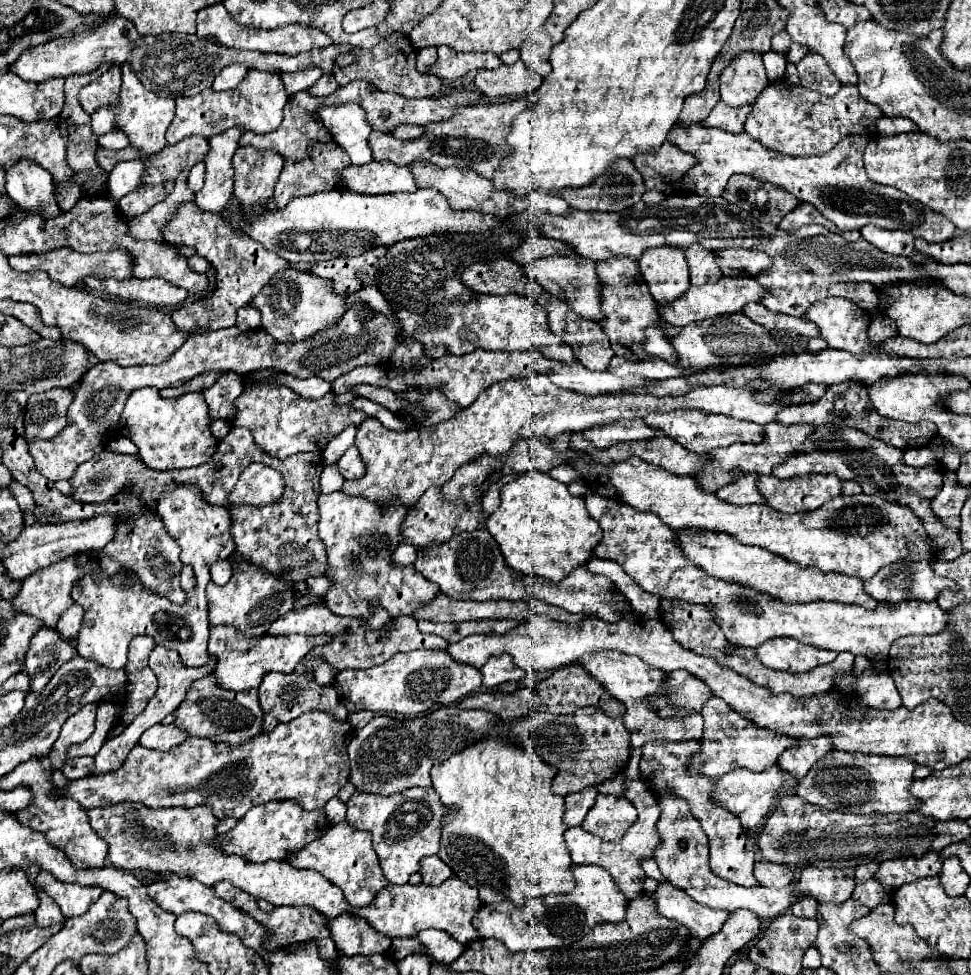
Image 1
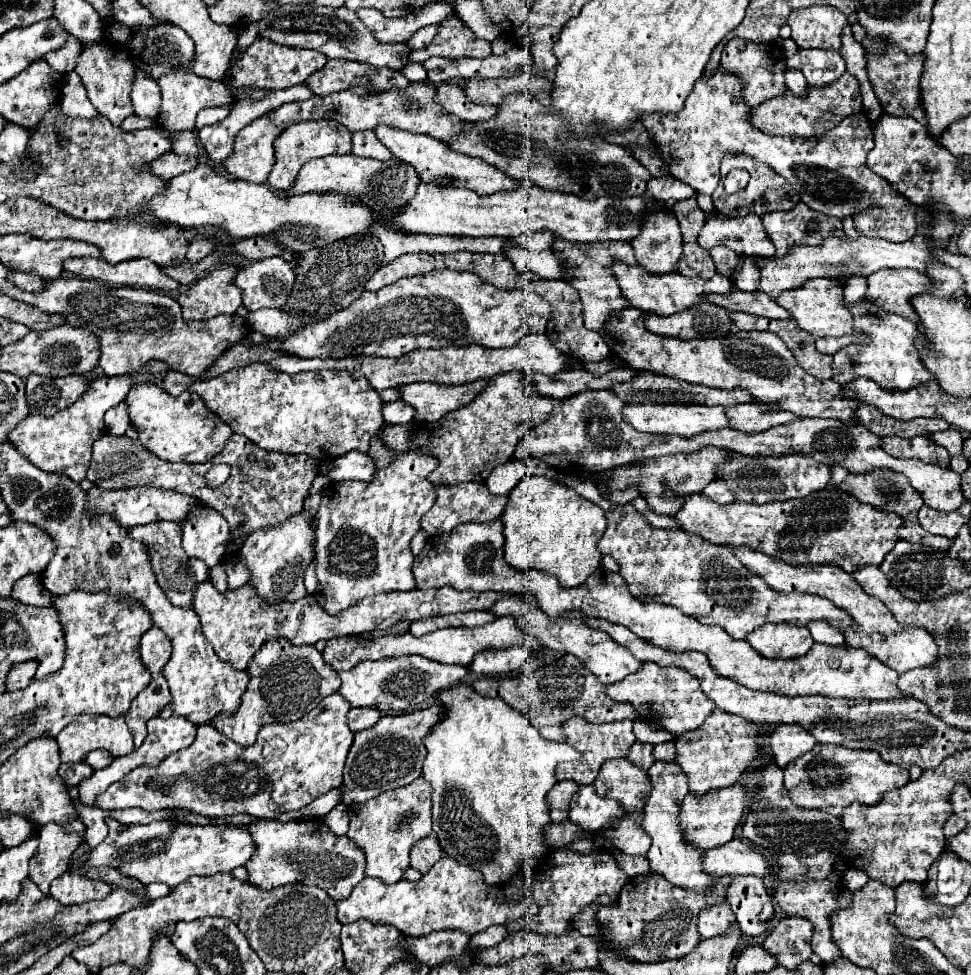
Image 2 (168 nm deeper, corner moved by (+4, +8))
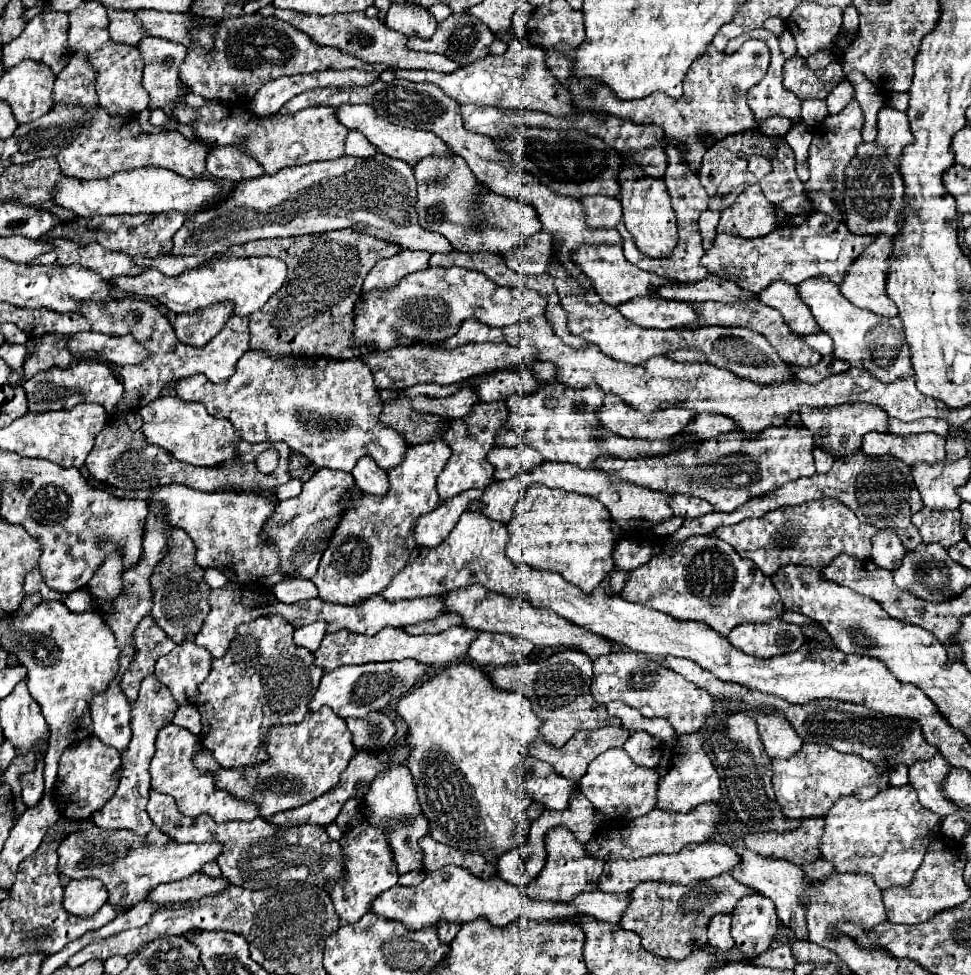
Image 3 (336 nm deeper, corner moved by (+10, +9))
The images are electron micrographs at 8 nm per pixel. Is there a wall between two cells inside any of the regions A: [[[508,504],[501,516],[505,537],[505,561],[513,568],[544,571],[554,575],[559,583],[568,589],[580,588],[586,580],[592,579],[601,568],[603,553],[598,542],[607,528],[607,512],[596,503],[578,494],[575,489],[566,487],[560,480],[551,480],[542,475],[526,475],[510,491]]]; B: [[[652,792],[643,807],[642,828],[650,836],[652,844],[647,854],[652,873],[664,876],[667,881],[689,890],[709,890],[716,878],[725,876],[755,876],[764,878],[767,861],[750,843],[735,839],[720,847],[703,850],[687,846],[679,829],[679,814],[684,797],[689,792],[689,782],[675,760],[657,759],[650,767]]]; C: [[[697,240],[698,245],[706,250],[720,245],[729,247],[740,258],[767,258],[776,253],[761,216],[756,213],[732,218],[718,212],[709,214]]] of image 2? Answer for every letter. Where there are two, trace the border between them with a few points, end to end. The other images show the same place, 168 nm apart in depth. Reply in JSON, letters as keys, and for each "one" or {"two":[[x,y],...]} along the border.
{"A":"one","B":{"two":[[703,850],[700,867],[715,878]]},"C":"one"}

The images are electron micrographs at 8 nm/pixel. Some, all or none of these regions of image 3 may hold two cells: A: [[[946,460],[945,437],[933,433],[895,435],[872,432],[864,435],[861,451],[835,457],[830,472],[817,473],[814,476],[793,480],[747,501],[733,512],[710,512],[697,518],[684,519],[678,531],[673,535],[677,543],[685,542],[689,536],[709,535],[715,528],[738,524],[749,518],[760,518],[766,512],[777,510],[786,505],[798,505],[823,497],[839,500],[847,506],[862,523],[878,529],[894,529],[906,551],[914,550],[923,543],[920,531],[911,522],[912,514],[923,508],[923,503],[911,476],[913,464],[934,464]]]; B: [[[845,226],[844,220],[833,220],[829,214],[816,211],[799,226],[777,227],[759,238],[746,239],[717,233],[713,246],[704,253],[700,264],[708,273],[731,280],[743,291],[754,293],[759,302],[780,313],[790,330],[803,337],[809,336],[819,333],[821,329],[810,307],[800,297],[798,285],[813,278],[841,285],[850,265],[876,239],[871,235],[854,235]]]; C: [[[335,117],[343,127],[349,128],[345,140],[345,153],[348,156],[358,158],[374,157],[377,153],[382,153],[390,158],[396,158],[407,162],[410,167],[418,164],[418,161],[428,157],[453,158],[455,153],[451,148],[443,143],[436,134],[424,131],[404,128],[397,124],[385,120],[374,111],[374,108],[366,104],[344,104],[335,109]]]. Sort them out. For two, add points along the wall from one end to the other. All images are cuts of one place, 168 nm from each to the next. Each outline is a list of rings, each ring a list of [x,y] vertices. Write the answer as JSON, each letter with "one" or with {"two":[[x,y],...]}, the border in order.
{"A":{"two":[[860,451],[870,455],[892,455],[901,459],[910,467]]},"B":{"two":[[797,286],[785,281],[774,280],[757,295]]},"C":{"two":[[349,130],[359,131],[379,152]]}}

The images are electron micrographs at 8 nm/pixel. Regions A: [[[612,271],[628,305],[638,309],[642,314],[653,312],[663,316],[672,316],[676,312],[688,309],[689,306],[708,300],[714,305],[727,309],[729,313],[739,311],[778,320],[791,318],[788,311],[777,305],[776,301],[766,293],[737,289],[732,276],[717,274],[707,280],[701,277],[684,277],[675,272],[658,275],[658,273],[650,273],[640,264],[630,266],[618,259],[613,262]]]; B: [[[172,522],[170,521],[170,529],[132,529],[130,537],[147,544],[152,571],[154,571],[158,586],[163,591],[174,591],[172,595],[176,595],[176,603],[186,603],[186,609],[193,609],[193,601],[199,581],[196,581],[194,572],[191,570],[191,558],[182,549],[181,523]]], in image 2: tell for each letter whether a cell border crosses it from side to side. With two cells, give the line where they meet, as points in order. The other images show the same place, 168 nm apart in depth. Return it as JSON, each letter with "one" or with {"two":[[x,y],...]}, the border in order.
{"A":{"two":[[734,286],[727,294],[710,293],[705,299]]},"B":"one"}

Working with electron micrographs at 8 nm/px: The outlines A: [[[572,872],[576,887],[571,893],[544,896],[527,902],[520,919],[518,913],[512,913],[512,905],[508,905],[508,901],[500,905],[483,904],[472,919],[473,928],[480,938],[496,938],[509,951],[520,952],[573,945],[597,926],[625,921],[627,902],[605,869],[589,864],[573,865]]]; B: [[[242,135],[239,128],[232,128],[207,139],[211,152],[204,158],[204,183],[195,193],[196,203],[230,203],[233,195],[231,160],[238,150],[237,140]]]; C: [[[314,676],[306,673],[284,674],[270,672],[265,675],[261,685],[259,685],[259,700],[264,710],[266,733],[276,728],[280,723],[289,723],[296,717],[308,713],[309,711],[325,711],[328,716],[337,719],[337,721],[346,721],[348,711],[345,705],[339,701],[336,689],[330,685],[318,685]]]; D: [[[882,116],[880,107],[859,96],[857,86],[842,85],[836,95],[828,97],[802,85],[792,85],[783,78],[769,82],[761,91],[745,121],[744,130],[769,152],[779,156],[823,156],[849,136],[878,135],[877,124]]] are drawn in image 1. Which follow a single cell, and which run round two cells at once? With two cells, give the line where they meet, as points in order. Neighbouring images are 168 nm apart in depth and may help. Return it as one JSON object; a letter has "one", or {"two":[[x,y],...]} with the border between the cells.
{"A":"one","B":"one","C":"one","D":"one"}

